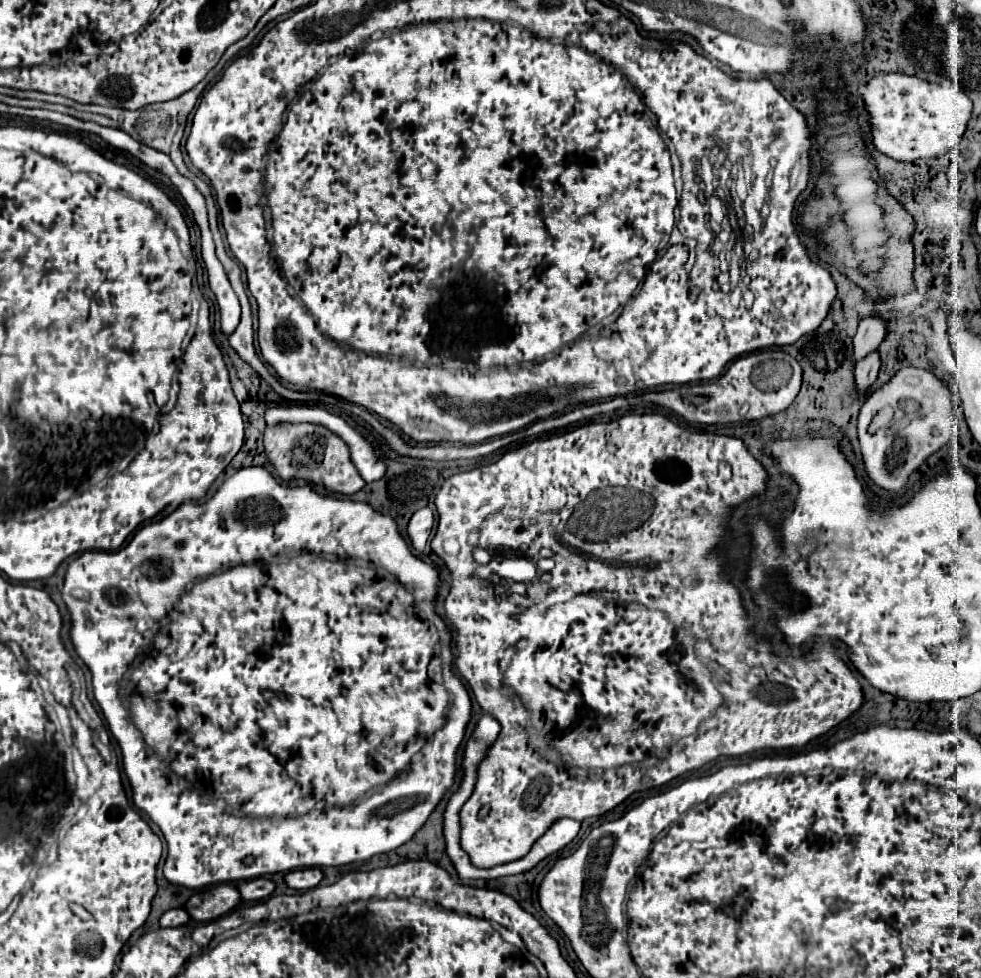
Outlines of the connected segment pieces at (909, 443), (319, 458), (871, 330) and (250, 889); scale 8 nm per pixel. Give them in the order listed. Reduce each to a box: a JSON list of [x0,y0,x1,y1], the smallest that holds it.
[[859,367,957,493],[265,423,365,495],[853,315,887,361],[239,879,275,901]]

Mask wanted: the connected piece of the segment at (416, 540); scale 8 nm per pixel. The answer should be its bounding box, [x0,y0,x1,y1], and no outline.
[407,509,433,553]

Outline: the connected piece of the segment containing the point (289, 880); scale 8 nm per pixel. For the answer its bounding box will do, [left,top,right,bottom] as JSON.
[285,867,323,891]

